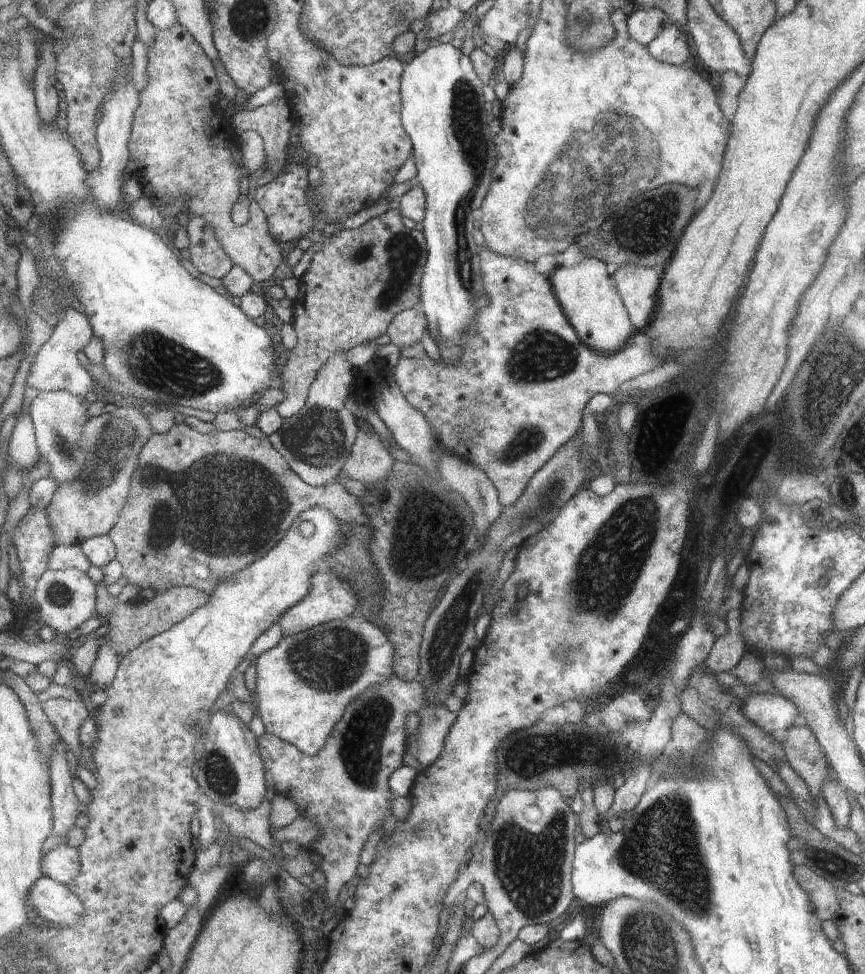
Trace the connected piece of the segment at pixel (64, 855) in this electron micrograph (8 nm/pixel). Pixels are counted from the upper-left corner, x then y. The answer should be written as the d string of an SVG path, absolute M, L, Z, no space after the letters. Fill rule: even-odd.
M61 844L43 858L43 874L62 884L75 881L81 869L81 852L76 847Z

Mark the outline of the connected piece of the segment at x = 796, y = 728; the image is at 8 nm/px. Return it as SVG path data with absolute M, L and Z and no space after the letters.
M799 721L788 730L786 741L782 744L785 760L808 785L811 796L814 797L821 790L824 778L828 776L828 762L811 729Z

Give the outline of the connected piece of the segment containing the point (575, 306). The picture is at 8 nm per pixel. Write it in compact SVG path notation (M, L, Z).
M592 257L584 259L572 268L558 265L551 273L552 284L555 285L556 296L567 312L568 320L575 325L575 331L591 349L601 353L615 353L620 351L624 342L632 336L634 325L628 318L626 305L620 300L619 292L616 292L607 265L604 261Z

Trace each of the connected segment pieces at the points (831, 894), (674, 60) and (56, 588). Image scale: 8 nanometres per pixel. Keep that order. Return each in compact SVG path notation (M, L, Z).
M809 864L796 865L794 874L802 888L810 894L814 910L822 920L830 919L838 910L837 890L824 877L817 875Z
M674 24L663 25L661 33L647 47L650 54L661 63L680 65L690 58L684 31Z
M80 569L48 570L43 574L35 590L35 604L43 622L49 629L64 632L70 636L75 636L77 629L94 616L94 612L98 611L98 602L97 582L94 582L87 572Z

